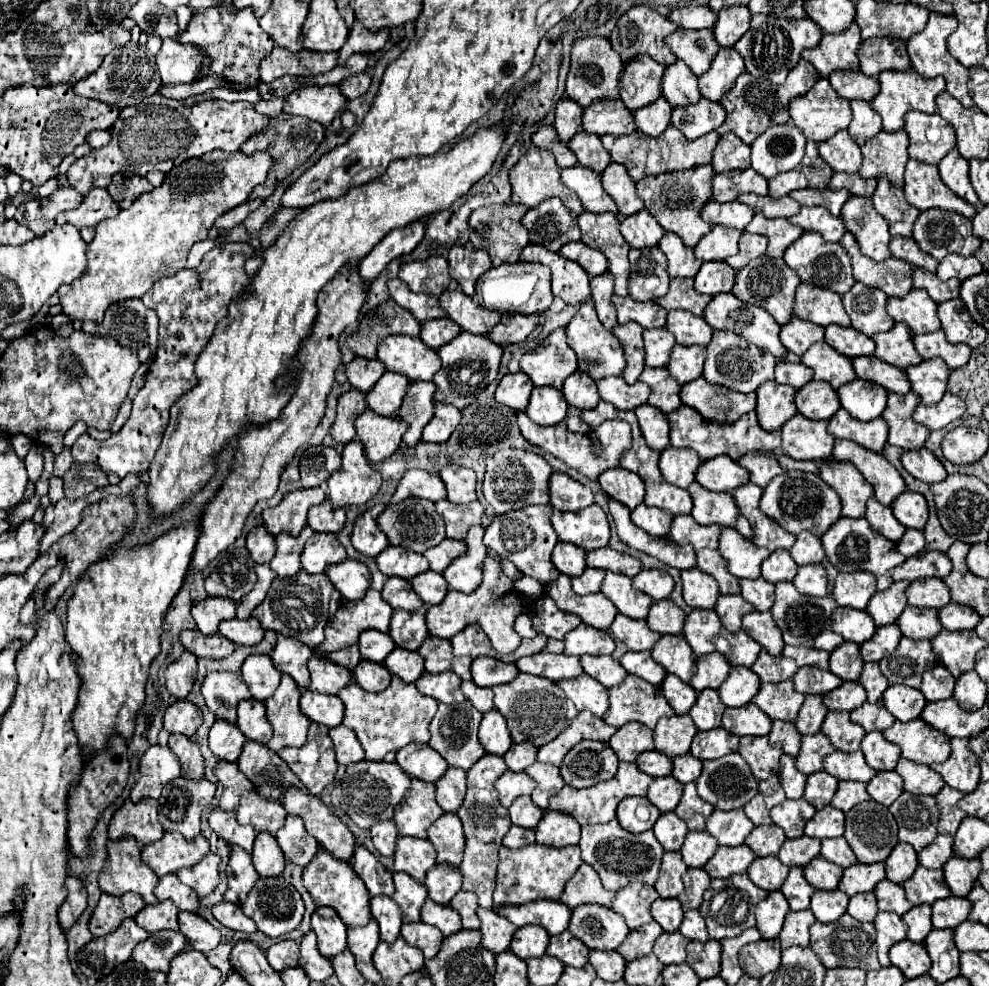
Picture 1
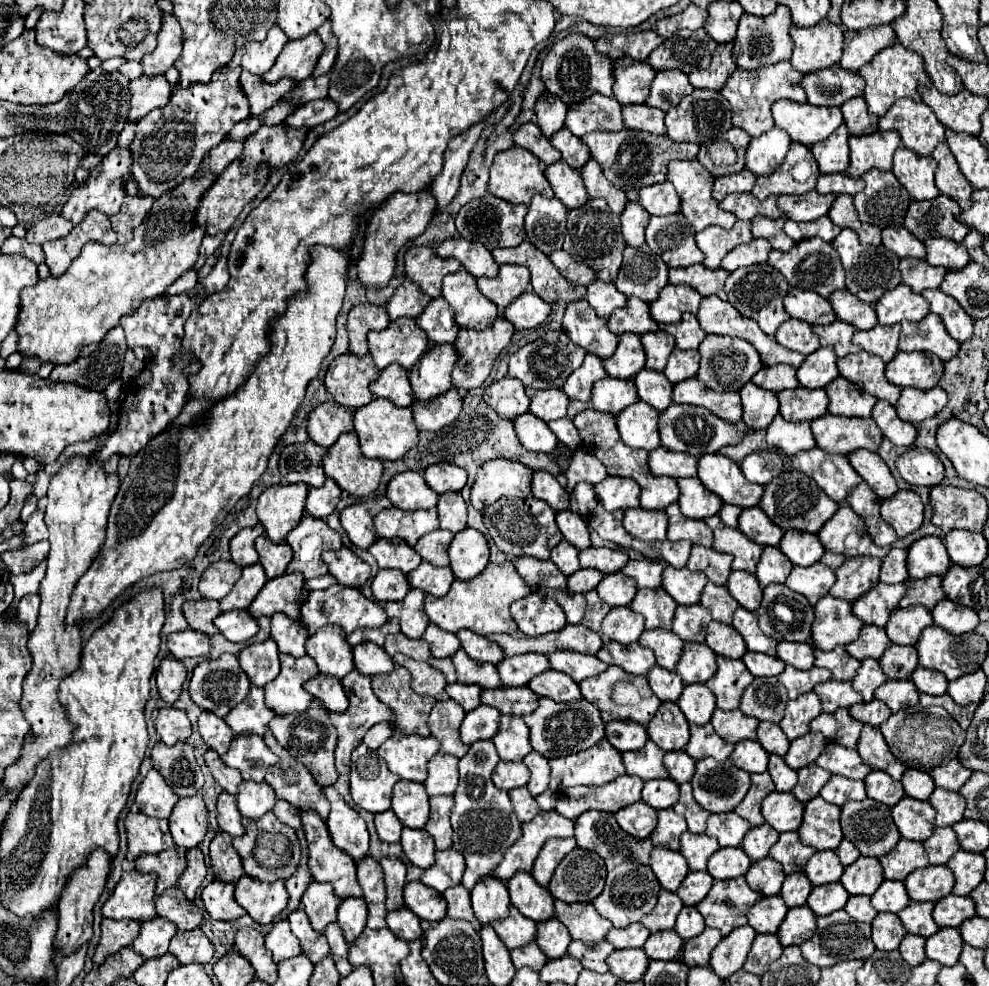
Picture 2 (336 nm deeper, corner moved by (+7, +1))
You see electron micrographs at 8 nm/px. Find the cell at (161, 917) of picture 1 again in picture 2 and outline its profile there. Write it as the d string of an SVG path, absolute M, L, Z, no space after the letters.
M157 916L155 920L147 920L141 926L139 940L135 940L133 950L143 958L159 958L167 952L167 946L175 932L177 932L175 924L161 916Z

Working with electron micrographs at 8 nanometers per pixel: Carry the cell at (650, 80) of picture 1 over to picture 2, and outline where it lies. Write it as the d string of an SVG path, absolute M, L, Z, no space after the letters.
M631 58L615 60L613 68L615 84L613 96L619 104L645 104L651 88L651 80L655 78L655 70L647 62L637 62Z

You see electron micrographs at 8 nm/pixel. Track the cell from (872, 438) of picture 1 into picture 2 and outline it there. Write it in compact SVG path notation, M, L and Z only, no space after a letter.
M825 414L811 422L811 430L813 430L815 442L821 450L825 450L829 454L841 454L841 456L849 456L851 452L861 450L861 448L877 452L881 440L883 440L883 432L879 432L873 418L839 418L833 414Z

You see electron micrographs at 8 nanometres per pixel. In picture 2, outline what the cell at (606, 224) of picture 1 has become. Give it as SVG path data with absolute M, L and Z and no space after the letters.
M603 198L589 200L581 208L569 210L567 216L567 234L565 234L565 244L563 250L571 254L573 260L587 264L591 270L601 272L609 270L611 278L615 280L619 268L621 268L621 252L625 248L625 240L621 236L621 222L619 216L613 214L607 208L607 202Z

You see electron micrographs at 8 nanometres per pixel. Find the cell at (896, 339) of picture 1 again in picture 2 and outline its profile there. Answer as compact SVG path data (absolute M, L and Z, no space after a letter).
M877 324L871 330L859 330L859 332L855 332L853 344L861 346L865 352L875 354L883 362L887 362L897 352L899 332L901 332L901 324L895 324L895 326L881 326L881 324Z

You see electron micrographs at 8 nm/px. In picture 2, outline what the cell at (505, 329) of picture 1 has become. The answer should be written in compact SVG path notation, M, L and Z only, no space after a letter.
M527 290L505 308L505 318L517 330L527 330L527 328L537 328L541 322L545 322L549 312L551 304L541 300L533 290Z

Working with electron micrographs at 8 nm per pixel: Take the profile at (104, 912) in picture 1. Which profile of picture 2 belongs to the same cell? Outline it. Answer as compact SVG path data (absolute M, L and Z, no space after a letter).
M103 918L101 922L101 940L95 950L93 962L101 966L107 956L113 952L127 948L133 944L133 940L139 936L141 924L137 920L107 920Z

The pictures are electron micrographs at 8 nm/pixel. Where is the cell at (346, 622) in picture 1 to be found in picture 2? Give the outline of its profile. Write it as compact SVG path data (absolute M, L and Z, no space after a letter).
M333 584L327 590L313 590L309 594L309 600L301 606L301 620L307 628L307 634L313 634L321 626L327 626L327 624L337 624L349 634L355 628L379 628L387 620L387 614L383 612L381 604L367 600L359 588Z

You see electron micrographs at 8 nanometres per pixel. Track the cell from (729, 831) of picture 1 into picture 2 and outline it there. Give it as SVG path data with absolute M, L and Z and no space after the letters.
M725 812L709 816L705 834L717 838L721 846L741 846L741 840L749 828L751 824L747 820L743 820L735 812Z

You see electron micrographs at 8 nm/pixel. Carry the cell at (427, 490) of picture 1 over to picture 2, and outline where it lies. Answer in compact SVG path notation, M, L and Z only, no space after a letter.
M401 472L395 474L387 484L387 498L393 506L403 510L417 508L435 508L439 494L427 486L419 472Z

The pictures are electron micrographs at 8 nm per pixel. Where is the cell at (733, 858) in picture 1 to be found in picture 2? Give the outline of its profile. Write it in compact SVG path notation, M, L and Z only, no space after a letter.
M719 848L709 858L707 872L717 880L731 880L743 876L751 866L749 856L741 848Z

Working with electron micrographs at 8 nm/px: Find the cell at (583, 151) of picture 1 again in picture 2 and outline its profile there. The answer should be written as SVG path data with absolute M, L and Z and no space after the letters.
M561 128L559 132L555 132L551 136L551 144L561 152L563 160L575 170L585 166L585 162L591 158L587 152L587 146L577 136L573 136L567 128Z

